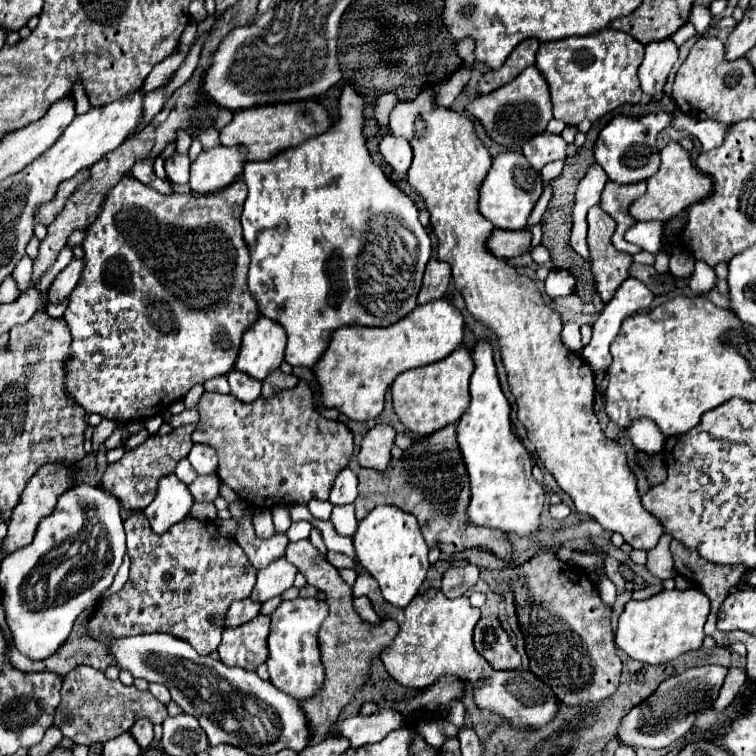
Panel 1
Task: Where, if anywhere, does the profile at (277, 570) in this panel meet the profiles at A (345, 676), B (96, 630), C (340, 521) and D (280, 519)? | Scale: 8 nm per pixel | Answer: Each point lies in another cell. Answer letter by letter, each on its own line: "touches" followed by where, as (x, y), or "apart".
A: touches (291, 563)
B: touches (254, 583)
C: apart
D: apart

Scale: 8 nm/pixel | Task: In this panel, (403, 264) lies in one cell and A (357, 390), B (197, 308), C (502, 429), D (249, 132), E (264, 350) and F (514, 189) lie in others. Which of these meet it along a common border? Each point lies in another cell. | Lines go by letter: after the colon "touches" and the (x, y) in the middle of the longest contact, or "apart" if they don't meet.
A: touches (361, 325)
B: touches (246, 246)
C: apart
D: touches (290, 146)
E: touches (283, 331)
F: apart

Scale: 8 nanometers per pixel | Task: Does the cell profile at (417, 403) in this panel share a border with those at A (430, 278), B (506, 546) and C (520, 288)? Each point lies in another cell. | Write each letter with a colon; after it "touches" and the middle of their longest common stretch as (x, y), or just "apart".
A: apart
B: touches (434, 431)
C: apart

